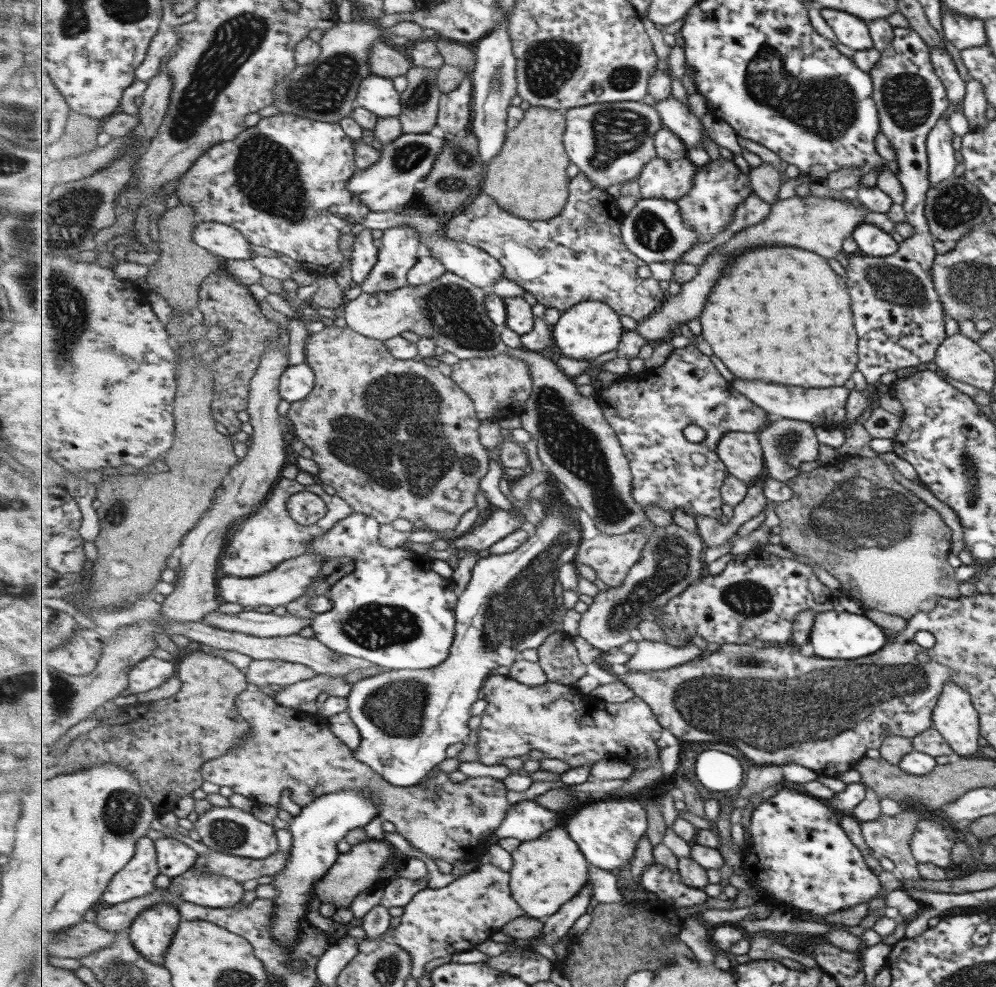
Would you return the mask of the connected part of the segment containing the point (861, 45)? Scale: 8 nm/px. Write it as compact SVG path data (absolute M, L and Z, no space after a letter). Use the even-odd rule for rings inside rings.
M819 7L819 13L825 25L835 35L836 42L854 51L865 51L872 48L866 22L847 12Z

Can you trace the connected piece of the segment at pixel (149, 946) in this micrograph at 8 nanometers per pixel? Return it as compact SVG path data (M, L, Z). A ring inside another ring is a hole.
M159 903L144 910L130 926L131 940L139 954L153 964L164 964L165 956L175 940L175 934L183 921L177 906Z

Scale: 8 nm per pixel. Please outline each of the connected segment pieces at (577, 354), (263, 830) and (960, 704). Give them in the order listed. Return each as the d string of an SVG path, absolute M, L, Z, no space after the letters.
M586 300L564 311L557 324L551 326L552 338L565 357L592 361L601 354L617 350L626 331L621 326L621 315L601 300Z
M212 806L208 811L193 818L196 832L201 842L210 851L241 856L248 859L266 859L274 855L279 848L276 828L272 824L261 822L251 812L245 812L235 806Z
M954 682L942 684L931 711L932 727L960 757L976 756L978 714L972 707L969 693Z

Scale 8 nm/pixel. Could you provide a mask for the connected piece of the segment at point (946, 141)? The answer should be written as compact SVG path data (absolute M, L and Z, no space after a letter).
M941 116L935 126L926 134L926 155L928 160L928 189L952 175L957 154L951 147L954 134L947 126L947 119Z

